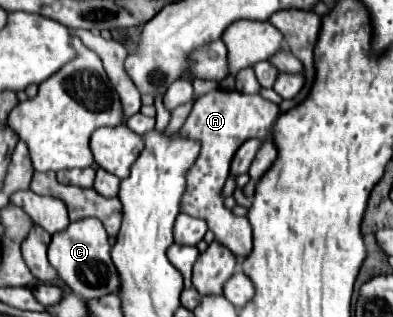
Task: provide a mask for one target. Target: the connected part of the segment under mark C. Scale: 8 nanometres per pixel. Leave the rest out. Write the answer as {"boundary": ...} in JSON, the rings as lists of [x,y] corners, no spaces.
{"boundary":[[[82,218],[70,222],[70,226],[52,234],[52,242],[48,246],[48,260],[56,268],[58,276],[72,288],[72,292],[84,300],[100,298],[118,292],[120,288],[116,268],[110,260],[108,234],[98,218]]]}

